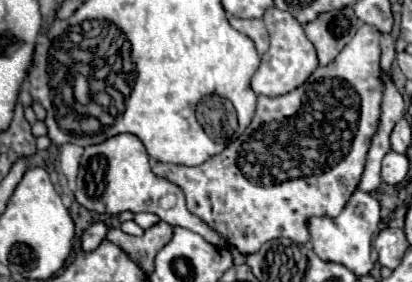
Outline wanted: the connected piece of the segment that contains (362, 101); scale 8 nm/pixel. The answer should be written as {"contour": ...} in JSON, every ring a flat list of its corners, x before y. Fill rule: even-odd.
{"contour":[[362,24,336,60,328,66,318,66,300,88,276,98,258,96,254,120,242,136,226,146,224,152,194,168,152,162,152,172,180,186,188,210,200,216,242,254,254,254,262,244,276,238,290,238,298,244,308,244,310,218,338,216,362,178,370,138,378,126,382,100,378,40,380,32,374,26]]}

